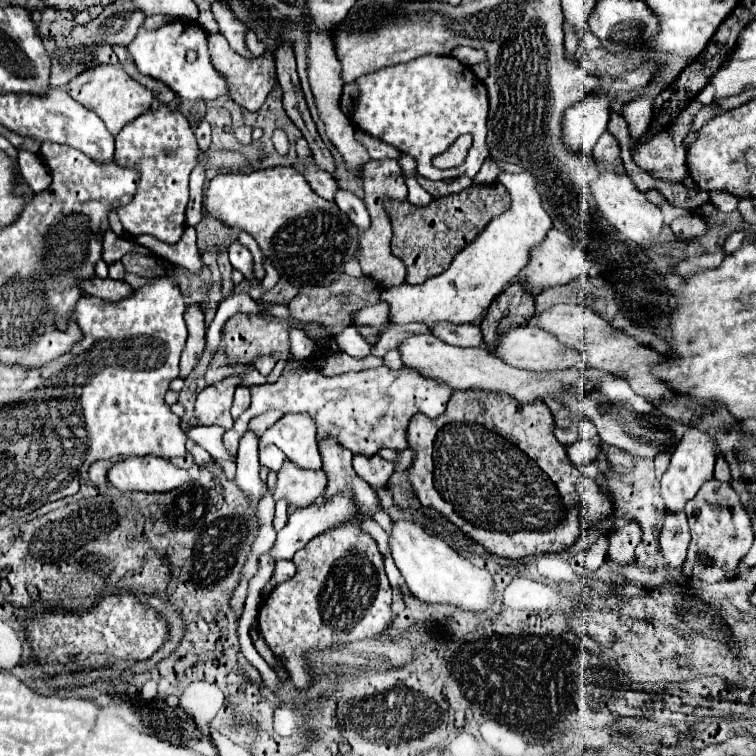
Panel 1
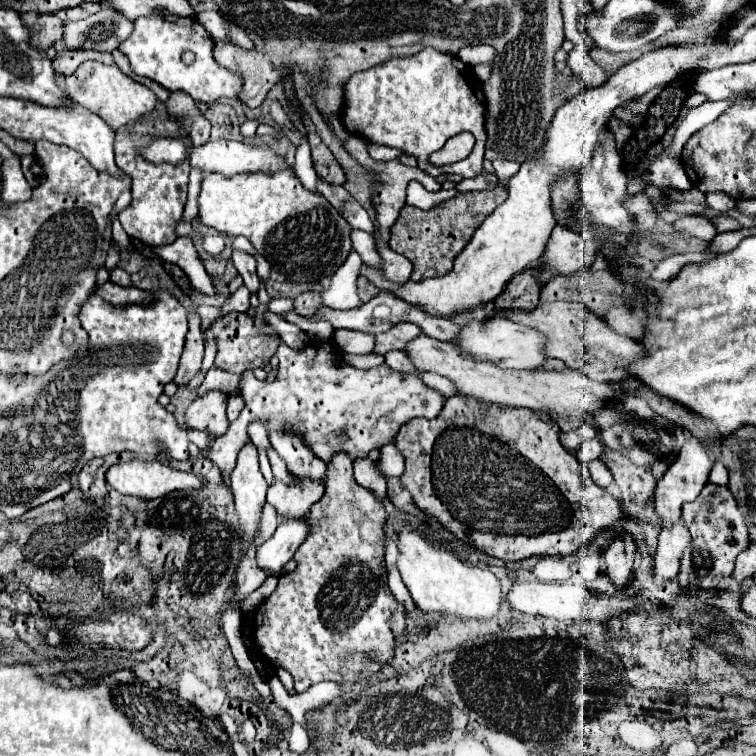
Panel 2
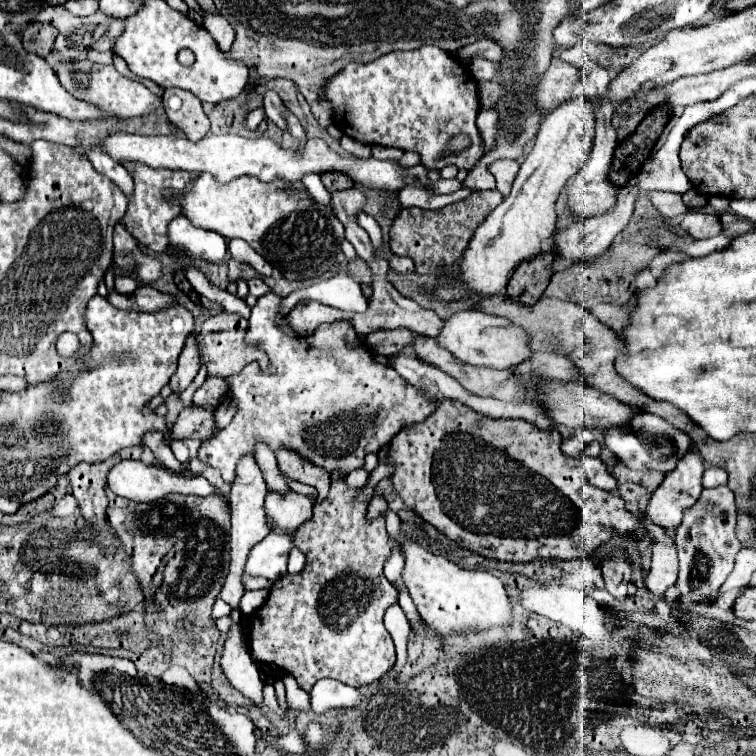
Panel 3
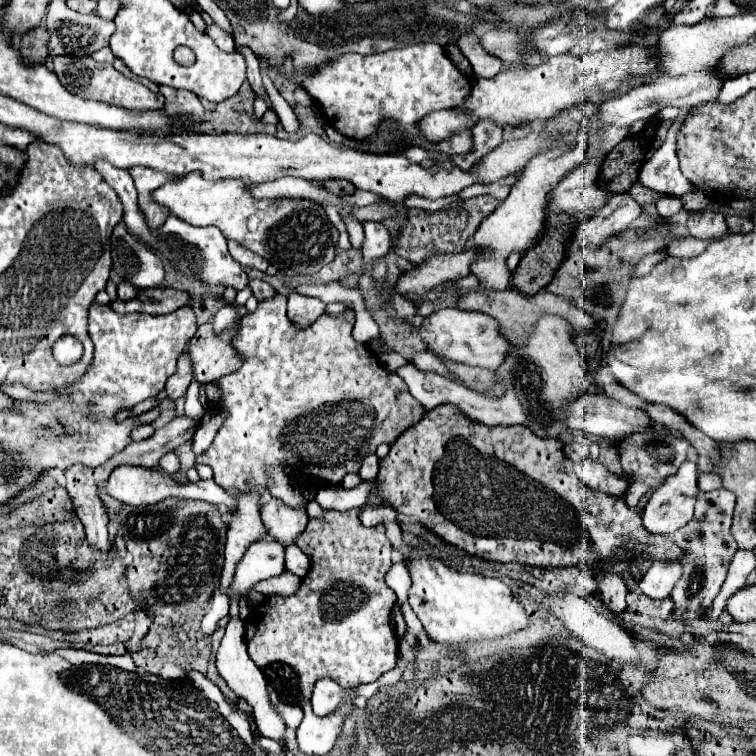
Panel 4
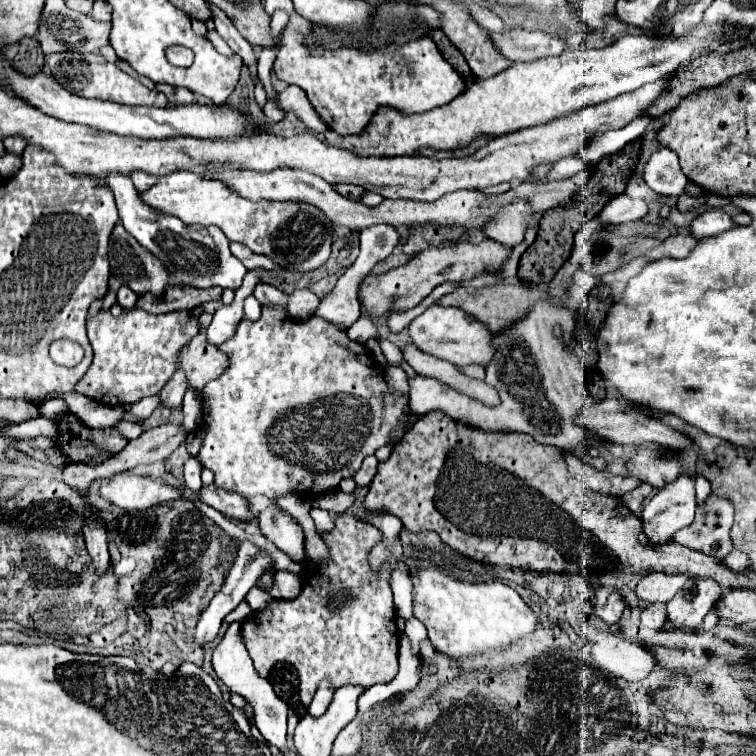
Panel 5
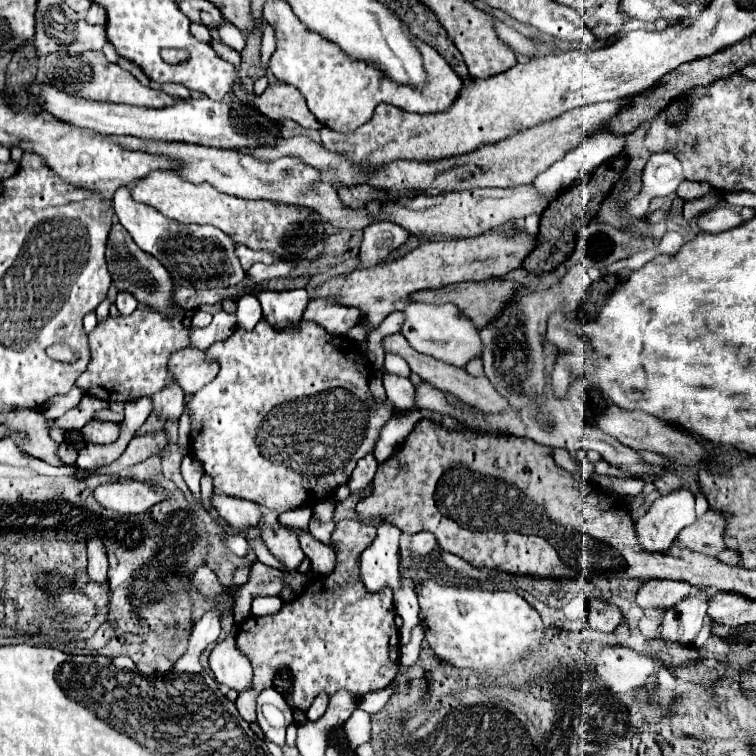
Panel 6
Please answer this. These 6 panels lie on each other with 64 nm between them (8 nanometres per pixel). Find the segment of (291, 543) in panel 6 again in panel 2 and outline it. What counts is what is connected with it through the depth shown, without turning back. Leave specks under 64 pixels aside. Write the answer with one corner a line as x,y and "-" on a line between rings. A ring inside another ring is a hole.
300,478
294,480
296,486
274,482
268,488
266,502
272,504
282,518
304,518
310,512
310,506
316,504
324,494
324,486
320,482

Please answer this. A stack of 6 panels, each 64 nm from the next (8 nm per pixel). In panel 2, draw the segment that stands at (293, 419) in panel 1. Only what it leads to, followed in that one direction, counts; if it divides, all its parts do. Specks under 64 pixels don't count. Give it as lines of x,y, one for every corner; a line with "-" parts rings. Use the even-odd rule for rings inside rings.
280,432
280,434
272,434
270,442
272,448
278,452
278,456
286,462
286,468
292,476
320,480
324,484
326,464
318,460
298,436
292,436
292,432

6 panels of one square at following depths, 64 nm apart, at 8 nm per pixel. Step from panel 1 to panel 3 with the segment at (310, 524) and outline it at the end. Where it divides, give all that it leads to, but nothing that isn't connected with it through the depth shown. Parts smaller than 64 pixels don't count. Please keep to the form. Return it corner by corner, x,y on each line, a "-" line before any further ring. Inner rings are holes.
272,530
262,542
258,542
250,550
244,574
278,580
280,576
286,574
290,548
292,548
292,536

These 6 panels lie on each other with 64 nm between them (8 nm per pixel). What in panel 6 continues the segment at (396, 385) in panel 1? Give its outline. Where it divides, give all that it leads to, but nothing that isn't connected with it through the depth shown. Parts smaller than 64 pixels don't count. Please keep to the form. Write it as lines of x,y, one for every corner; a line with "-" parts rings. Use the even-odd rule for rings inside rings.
260,320
254,326
254,330
246,332
246,330
238,328
230,338
212,344
206,350
206,356
220,366
218,376
210,384
206,384
202,390
192,394
186,408
188,408
188,416
190,416
190,452
194,454
196,460
200,460
200,464
204,466
204,472
208,476
212,476
214,494
236,496
236,498
250,500
250,502
256,502
256,504
264,504
266,508
272,508
276,512
286,512
286,510
294,510
294,508
300,508
300,506
314,506
314,504
330,498
332,492
340,484
348,482
356,462
364,454
374,450
378,430
392,416
390,408
388,406
384,406
384,408
378,406
374,402
370,390
368,390
368,374
360,370
360,362
358,362
358,356
356,356
356,342
350,342
348,338
332,336
326,330
322,330
318,324
310,324
310,322
302,320
296,330
274,330
272,326
266,324
266,320

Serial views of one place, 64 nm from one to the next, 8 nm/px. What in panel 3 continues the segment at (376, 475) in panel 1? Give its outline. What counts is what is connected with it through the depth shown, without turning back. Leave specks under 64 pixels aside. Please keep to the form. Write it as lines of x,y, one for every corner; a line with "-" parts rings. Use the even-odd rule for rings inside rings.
358,468
356,472
350,472
350,474
345,477
345,480
350,487
363,487
364,484
366,484
366,480
368,480
368,472
366,472
364,468
-
374,496
372,502
369,503
367,519
374,520
374,518
378,518
378,516
382,516
382,514
388,514
388,510
390,510
390,508
386,500
380,498
380,496

